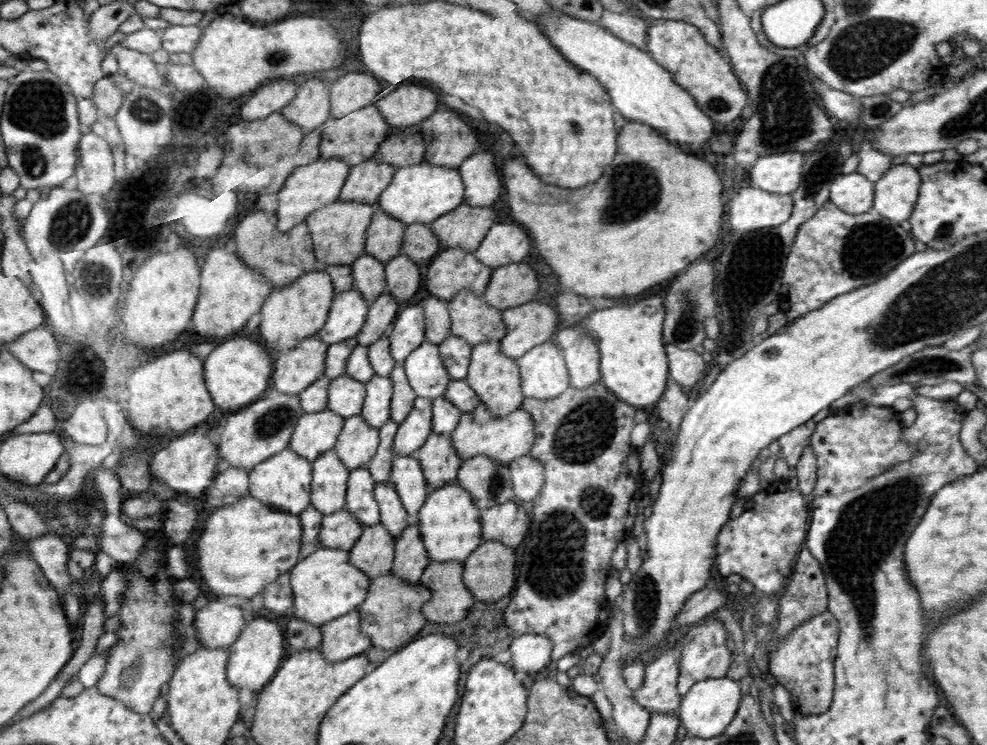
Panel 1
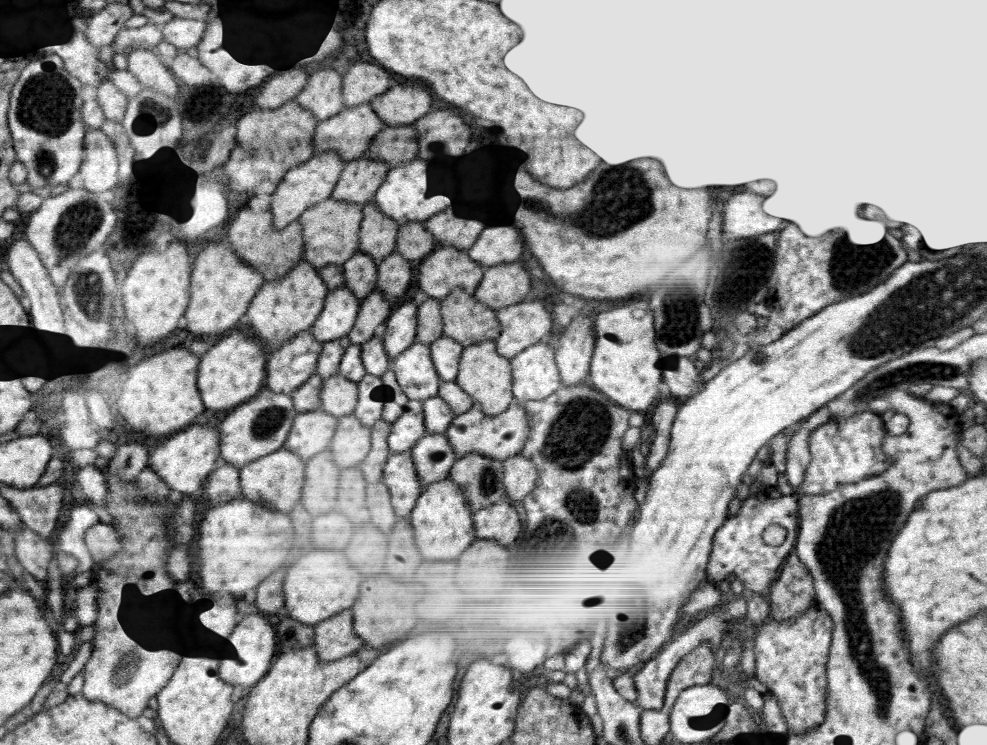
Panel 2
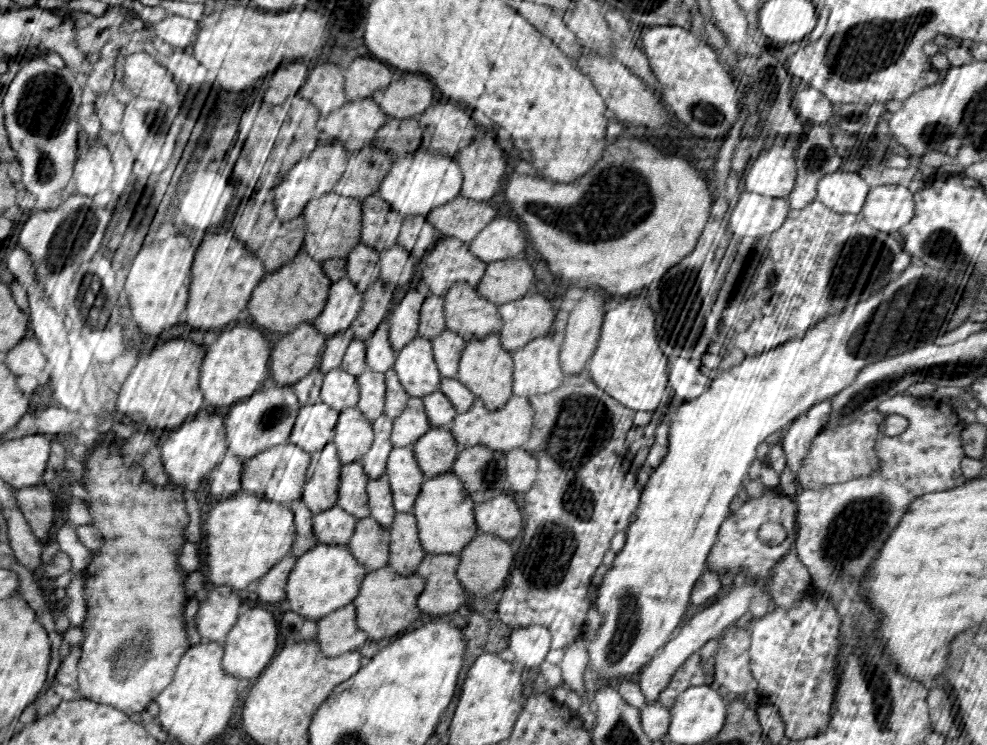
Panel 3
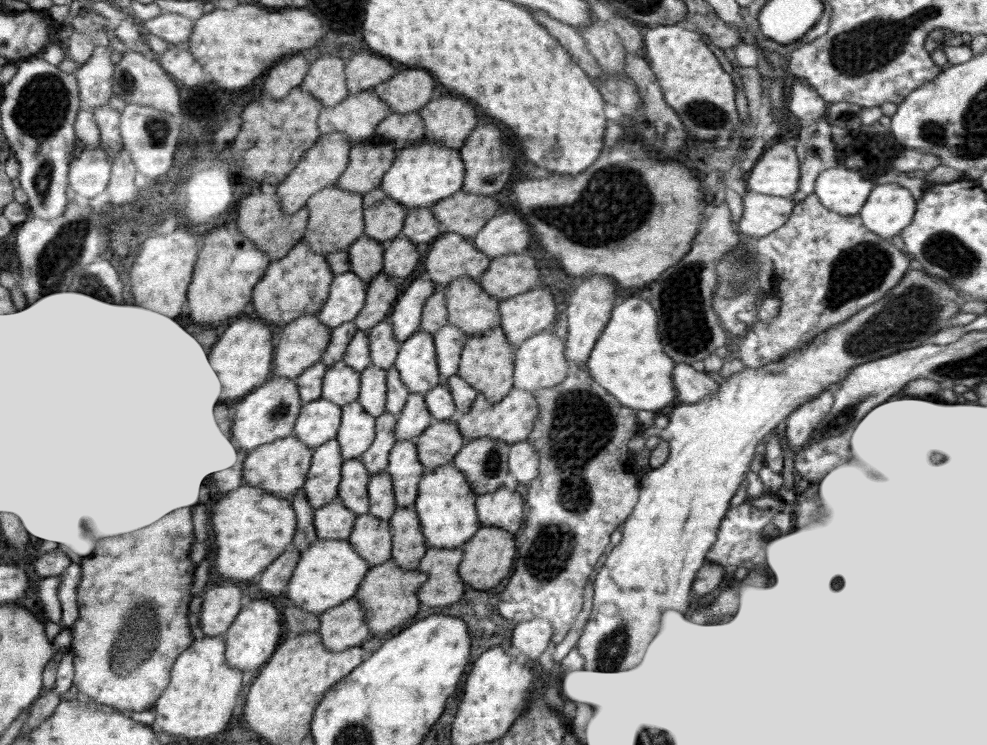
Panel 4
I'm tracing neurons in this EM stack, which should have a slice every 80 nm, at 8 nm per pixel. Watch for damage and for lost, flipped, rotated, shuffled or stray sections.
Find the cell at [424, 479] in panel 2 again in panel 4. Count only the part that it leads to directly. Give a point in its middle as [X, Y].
[438, 445]

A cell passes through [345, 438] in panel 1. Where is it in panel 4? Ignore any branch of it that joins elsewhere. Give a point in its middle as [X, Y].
[357, 433]

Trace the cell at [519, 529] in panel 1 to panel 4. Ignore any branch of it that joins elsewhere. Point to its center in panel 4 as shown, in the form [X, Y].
[504, 509]

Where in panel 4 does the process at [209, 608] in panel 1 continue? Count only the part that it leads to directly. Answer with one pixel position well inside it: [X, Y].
[221, 605]

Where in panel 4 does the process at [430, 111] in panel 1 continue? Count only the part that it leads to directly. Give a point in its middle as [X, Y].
[406, 93]

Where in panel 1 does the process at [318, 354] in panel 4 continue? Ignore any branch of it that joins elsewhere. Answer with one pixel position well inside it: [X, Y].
[299, 370]

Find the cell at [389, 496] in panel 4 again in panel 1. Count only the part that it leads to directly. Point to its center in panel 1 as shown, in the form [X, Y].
[393, 515]

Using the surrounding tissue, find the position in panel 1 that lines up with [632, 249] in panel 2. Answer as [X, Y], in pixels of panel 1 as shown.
[642, 244]

